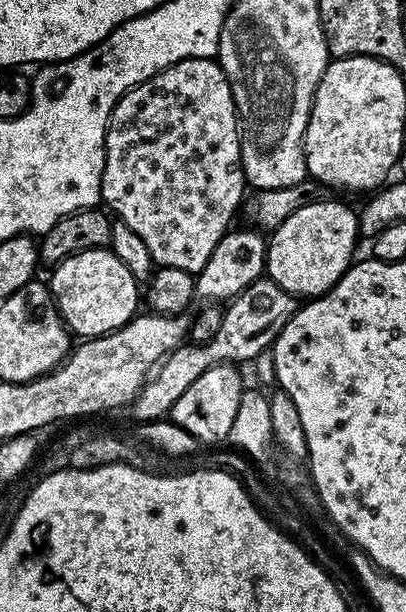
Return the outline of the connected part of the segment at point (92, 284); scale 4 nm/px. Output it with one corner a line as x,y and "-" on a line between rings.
111,249
84,250
51,267
50,273
52,273
50,289
52,298
56,301
56,308
60,311
60,317
64,319
69,331
75,337
77,334
77,339
87,340
114,332
135,318
138,313
136,305
139,302
141,305
142,302
141,287
134,280
134,276
130,276
130,268
126,268
126,264
122,264
122,260
118,260
118,256
114,256

